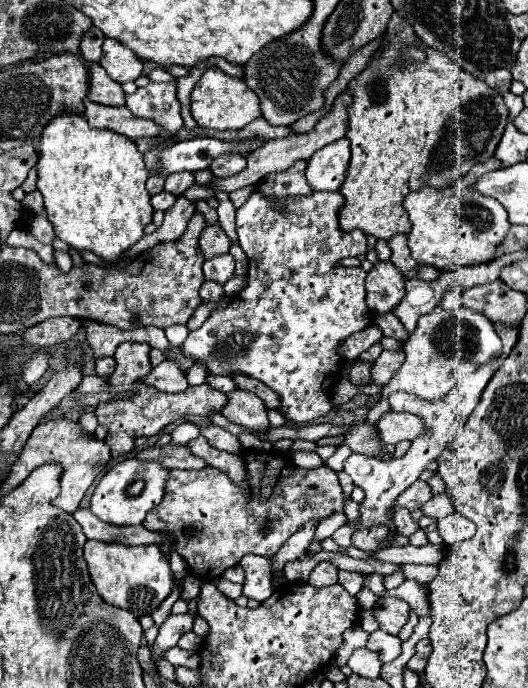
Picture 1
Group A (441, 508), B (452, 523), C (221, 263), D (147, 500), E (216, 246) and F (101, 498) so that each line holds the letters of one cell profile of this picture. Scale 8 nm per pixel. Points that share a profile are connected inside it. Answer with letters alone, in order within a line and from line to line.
A
B
C
D F
E

